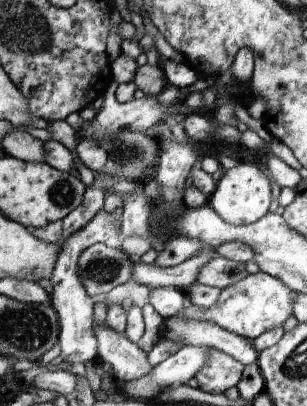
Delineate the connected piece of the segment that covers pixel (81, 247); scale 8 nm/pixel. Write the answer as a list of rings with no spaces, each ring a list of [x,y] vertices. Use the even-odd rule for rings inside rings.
[[[100,210],[84,228],[80,228],[76,234],[72,234],[66,244],[59,250],[58,262],[55,272],[50,276],[52,285],[51,304],[57,310],[60,319],[59,342],[55,353],[62,355],[64,364],[78,364],[78,362],[97,361],[99,356],[99,340],[95,336],[95,323],[92,319],[93,298],[86,286],[79,278],[79,260],[83,252],[96,243],[114,242],[119,239],[121,227],[118,227],[111,214]]]

